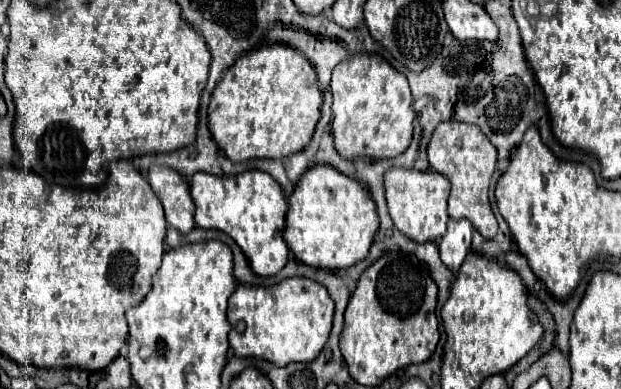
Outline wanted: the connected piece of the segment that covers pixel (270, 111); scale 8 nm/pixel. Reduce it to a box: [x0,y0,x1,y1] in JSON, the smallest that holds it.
[207,43,323,163]

